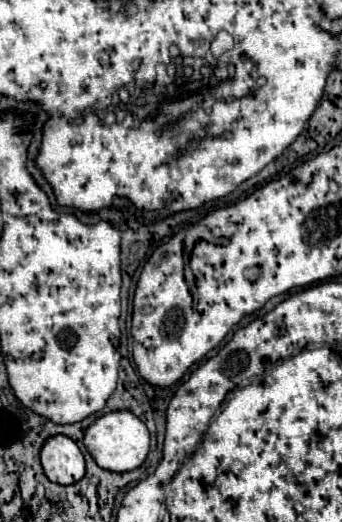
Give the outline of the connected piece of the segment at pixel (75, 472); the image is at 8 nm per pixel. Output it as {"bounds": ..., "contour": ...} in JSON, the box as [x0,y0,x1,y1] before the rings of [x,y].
{"bounds":[41,436,85,484],"contour":[[[53,436],[43,444],[41,464],[55,484],[75,484],[85,476],[85,458],[69,436]]]}

